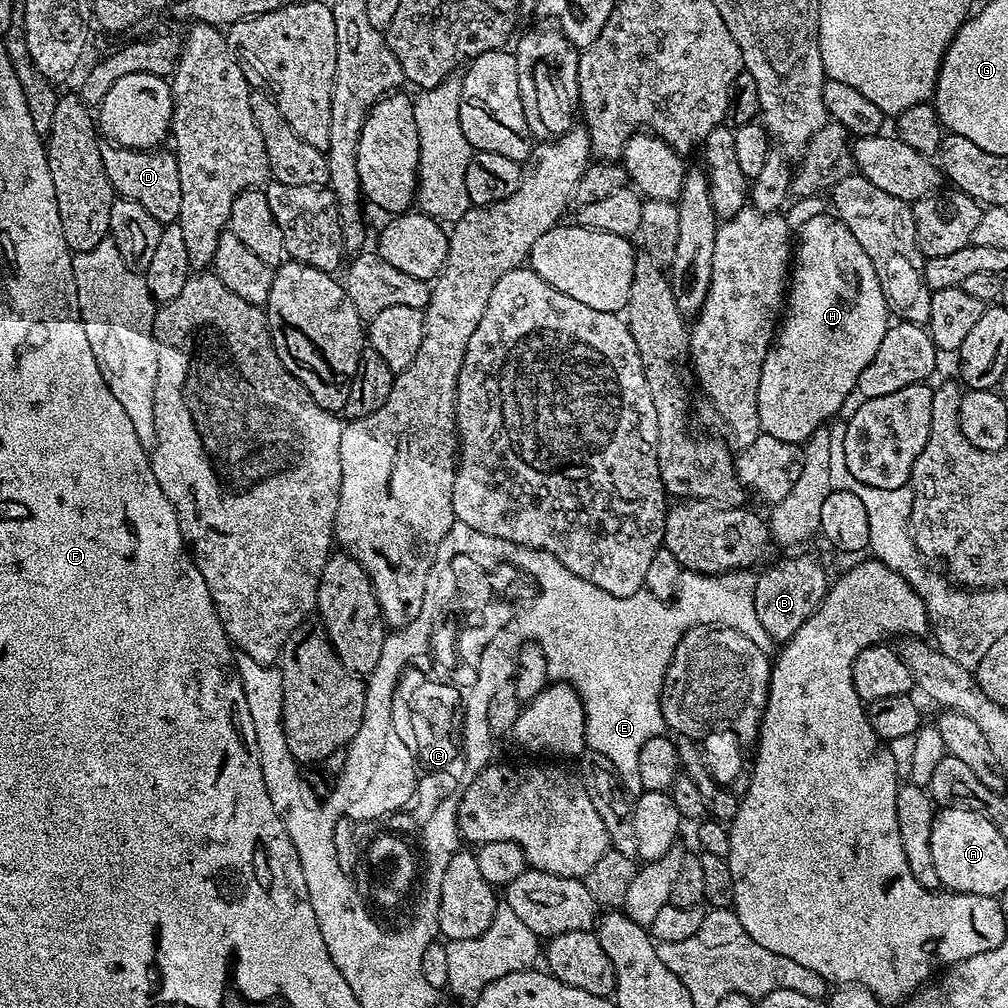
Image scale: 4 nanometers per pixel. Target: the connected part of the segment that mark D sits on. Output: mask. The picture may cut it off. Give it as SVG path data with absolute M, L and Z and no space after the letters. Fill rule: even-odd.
M109 143L101 147L102 166L106 166L106 178L110 178L112 191L121 200L138 202L161 226L179 221L182 210L182 182L178 174L175 151L145 150L142 148L121 148Z

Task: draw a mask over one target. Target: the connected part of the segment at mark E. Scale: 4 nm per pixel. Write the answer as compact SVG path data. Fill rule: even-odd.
M530 558L524 560L527 570L539 577L539 582L543 584L543 595L540 597L540 604L536 604L536 608L532 608L532 612L521 623L514 623L506 629L506 634L509 640L519 645L522 638L520 631L524 628L524 634L529 641L537 644L547 642L548 640L557 640L562 642L562 646L566 646L566 654L568 656L568 684L571 684L574 691L580 695L580 701L584 707L586 714L586 744L589 749L593 748L600 756L605 756L609 760L607 763L610 765L611 771L618 777L619 783L622 785L625 793L632 792L631 794L639 794L644 791L642 786L642 778L638 775L638 754L642 754L642 746L646 746L646 742L650 742L650 738L655 736L665 735L666 725L664 723L664 715L662 714L662 706L660 705L660 691L664 688L664 679L666 678L666 670L672 661L674 650L678 646L678 642L688 632L697 626L708 626L713 623L712 620L712 600L732 600L732 620L730 626L734 630L738 630L738 634L746 634L746 638L750 638L750 642L754 642L754 646L768 650L773 647L774 642L770 638L770 634L766 634L766 630L762 626L762 622L758 618L758 609L754 606L754 586L756 585L757 573L752 570L737 570L735 572L723 572L721 576L704 576L700 572L685 571L680 578L680 587L674 597L669 602L668 600L660 600L657 596L653 596L647 590L635 592L633 596L615 596L601 588L593 588L592 585L586 582L586 578L578 578L578 574L574 574L557 560L551 558L536 558L540 560L531 560ZM592 596L592 620L588 620L588 599Z

